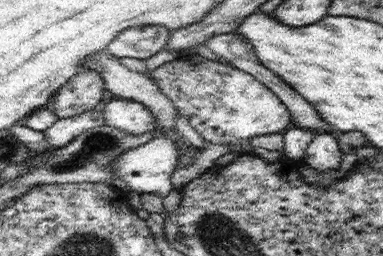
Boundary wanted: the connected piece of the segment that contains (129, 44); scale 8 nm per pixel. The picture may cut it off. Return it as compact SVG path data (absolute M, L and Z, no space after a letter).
M159 24L132 26L122 30L119 36L107 45L107 51L118 58L145 60L166 46L170 33L168 28Z

